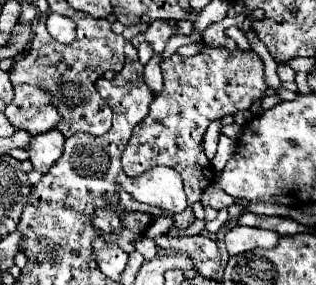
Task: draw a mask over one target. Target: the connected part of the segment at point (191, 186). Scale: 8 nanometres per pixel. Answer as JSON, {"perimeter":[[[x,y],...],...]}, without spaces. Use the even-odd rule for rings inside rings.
{"perimeter":[[[203,48],[199,54],[181,58],[173,54],[171,58],[161,62],[161,72],[165,78],[163,92],[155,96],[155,100],[149,106],[149,114],[139,126],[135,126],[133,136],[129,144],[123,150],[123,172],[127,176],[139,176],[155,166],[169,166],[177,172],[181,172],[181,178],[185,182],[187,192],[187,208],[182,213],[157,212],[155,206],[146,205],[136,201],[129,193],[121,190],[121,206],[125,212],[146,212],[151,216],[175,216],[177,228],[189,228],[196,220],[192,207],[193,202],[201,198],[201,192],[213,184],[215,170],[207,164],[207,156],[201,150],[201,138],[207,130],[207,126],[213,120],[221,120],[225,116],[235,114],[237,110],[249,110],[249,106],[255,100],[265,98],[267,84],[265,84],[265,66],[261,58],[247,50],[247,70],[245,66],[225,48]]]}

